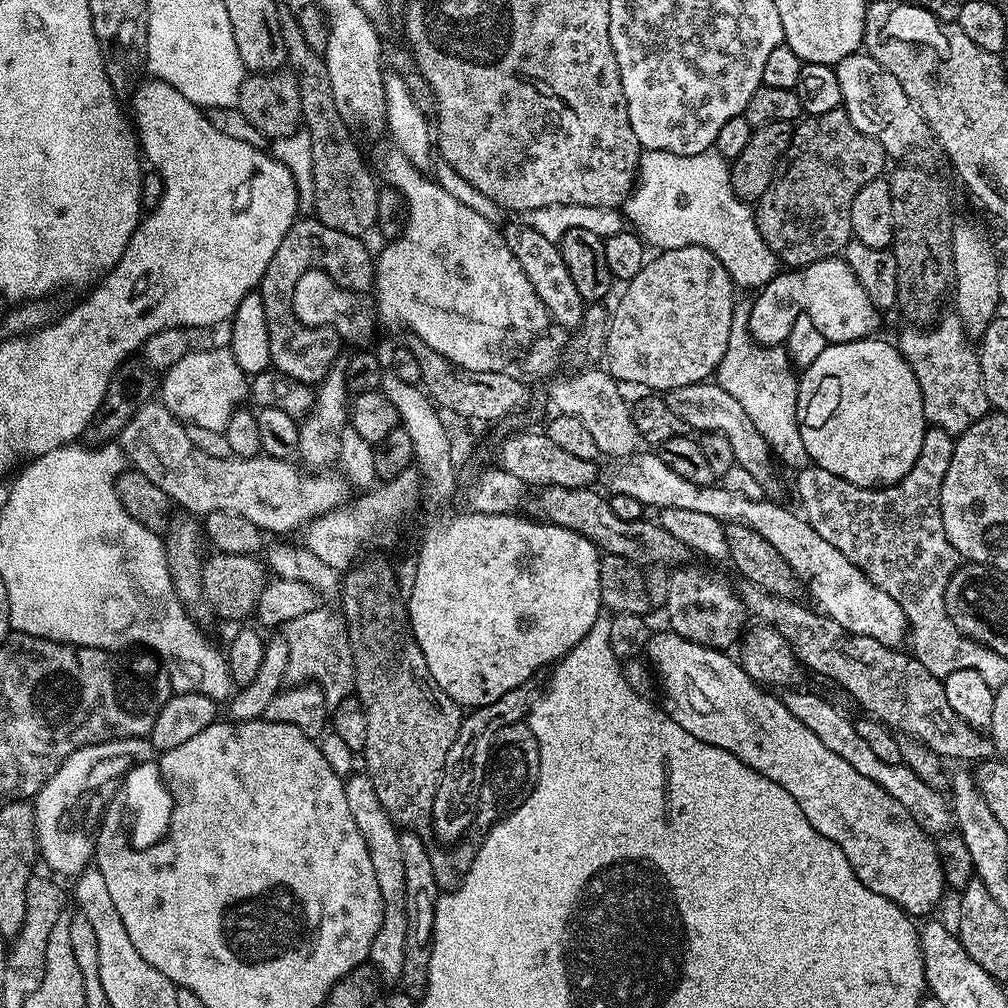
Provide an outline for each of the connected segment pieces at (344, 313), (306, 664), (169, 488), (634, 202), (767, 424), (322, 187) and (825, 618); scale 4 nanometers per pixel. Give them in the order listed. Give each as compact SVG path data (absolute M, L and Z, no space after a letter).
M320 268L306 270L306 274L298 278L298 286L294 286L292 313L308 328L332 328L337 336L345 341L353 340L356 346L367 345L364 343L373 338L378 325L375 303L369 295L340 287Z
M321 608L288 621L282 628L282 639L287 646L287 666L285 681L292 686L302 683L315 683L323 690L328 707L355 691L356 675L353 672L353 655L350 654L347 629L343 621Z
M149 402L138 409L120 432L118 443L124 450L127 463L135 471L146 474L146 478L150 478L154 486L161 488L170 497L173 505L181 504L184 507L181 509L188 514L210 512L242 514L242 518L250 518L250 522L254 522L254 526L258 526L265 533L292 532L295 528L303 529L305 525L326 514L338 504L334 477L324 476L328 474L309 474L297 467L292 460L279 460L263 454L245 460L238 460L232 456L210 458L210 454L198 450L198 446L190 442L187 427L182 421L174 414L170 414L165 404L159 402Z
M662 150L641 151L636 186L632 190L632 195L624 201L622 212L627 223L649 249L656 248L652 250L665 252L678 250L684 246L700 246L710 250L710 254L714 254L714 258L722 262L722 266L726 267L730 274L733 285L742 284L746 288L752 288L751 290L759 290L777 276L778 261L770 246L762 242L762 234L758 234L753 209L734 194L730 182L731 173L730 161L715 150L689 156L670 154Z
M737 303L732 315L730 342L726 354L722 354L722 362L714 373L715 383L731 394L742 410L750 414L750 422L758 426L758 434L767 440L771 451L791 470L809 467L806 446L802 446L802 434L798 422L798 390L800 382L797 369L788 358L788 349L784 346L761 347L748 332L749 305Z
M291 11L280 12L280 33L288 55L287 67L298 78L300 119L310 136L310 154L313 160L313 196L310 204L312 208L316 207L315 219L334 230L342 230L342 234L363 237L364 232L371 233L375 229L378 218L377 177L374 175L373 169L372 172L368 169L368 164L364 161L364 156L360 153L355 138L352 137L351 130L353 131L353 129L350 127L349 121L344 119L334 102L334 90L330 90L330 74L326 74L323 55L306 42L300 29L299 19Z
M747 582L741 585L739 597L753 621L776 630L805 669L808 667L845 688L868 711L865 713L881 724L897 733L904 732L900 734L925 744L941 758L983 762L993 755L991 739L954 714L950 702L946 702L943 679L930 674L915 656L899 647L888 647L870 637L847 632L834 618L820 610L811 612L806 605L795 604L795 599L775 596Z

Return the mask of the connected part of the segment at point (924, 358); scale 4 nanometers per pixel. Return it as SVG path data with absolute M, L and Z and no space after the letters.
M955 314L941 315L931 326L908 327L912 328L901 334L898 347L910 370L914 370L914 378L918 378L925 421L931 427L953 434L966 431L990 411L982 382L979 351L968 345L971 344L970 337Z

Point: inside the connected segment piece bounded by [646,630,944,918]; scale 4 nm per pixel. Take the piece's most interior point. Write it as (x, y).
(711, 696)

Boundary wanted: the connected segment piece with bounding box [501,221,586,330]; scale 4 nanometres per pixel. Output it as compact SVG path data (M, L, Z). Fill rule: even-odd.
M520 222L503 225L501 232L504 241L510 246L522 270L526 271L527 281L534 287L534 292L542 301L549 319L552 318L558 325L568 328L567 330L576 329L583 318L586 302L575 289L574 280L566 269L566 262L562 259L559 245L542 236L540 232L536 232L526 222Z

